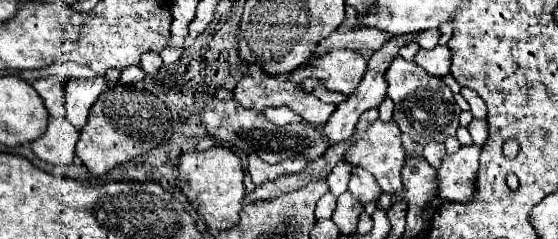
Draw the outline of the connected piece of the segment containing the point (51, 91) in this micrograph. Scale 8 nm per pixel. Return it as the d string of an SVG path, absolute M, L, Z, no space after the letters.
M51 76L51 78L43 78L43 80L37 80L33 84L33 88L39 92L39 96L43 98L47 110L49 110L49 116L51 118L65 118L65 108L63 108L63 86L65 86L65 80L67 78L57 78L57 76Z

